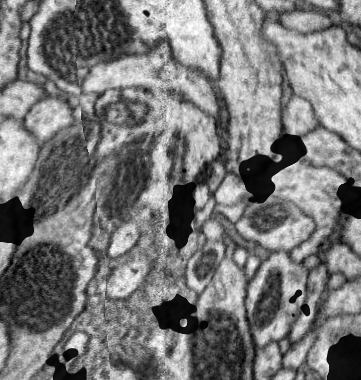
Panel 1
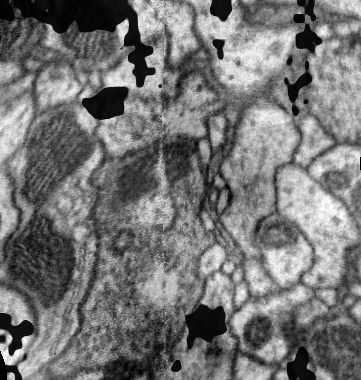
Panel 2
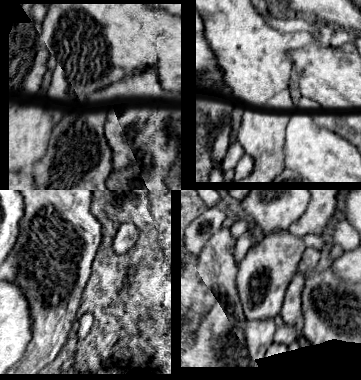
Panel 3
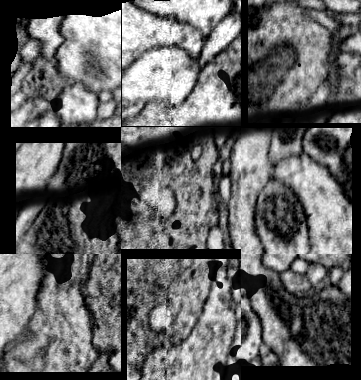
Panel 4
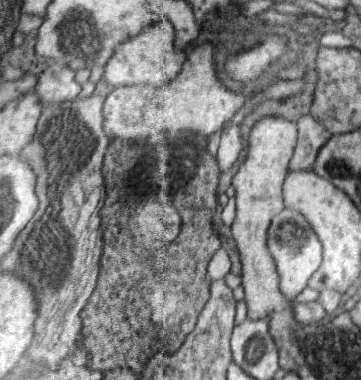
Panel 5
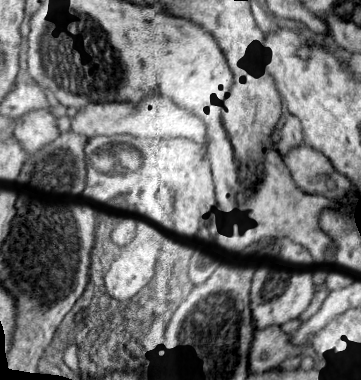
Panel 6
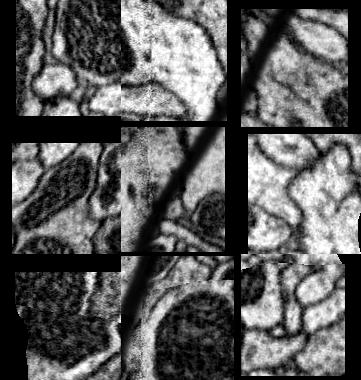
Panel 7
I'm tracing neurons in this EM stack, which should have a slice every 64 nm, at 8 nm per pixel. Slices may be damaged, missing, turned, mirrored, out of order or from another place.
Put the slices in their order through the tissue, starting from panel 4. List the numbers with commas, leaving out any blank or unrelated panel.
4, 5, 2, 3, 1, 6, 7

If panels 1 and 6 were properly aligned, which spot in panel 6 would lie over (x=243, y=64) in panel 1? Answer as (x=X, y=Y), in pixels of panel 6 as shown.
(x=249, y=93)

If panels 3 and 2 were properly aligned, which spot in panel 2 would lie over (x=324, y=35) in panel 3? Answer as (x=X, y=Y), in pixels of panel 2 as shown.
(x=326, y=27)

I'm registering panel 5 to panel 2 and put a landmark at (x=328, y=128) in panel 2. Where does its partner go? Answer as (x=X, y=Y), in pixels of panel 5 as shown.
(x=321, y=120)

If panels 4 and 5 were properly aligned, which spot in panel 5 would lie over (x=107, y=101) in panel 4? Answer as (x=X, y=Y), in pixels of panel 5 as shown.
(x=91, y=74)

